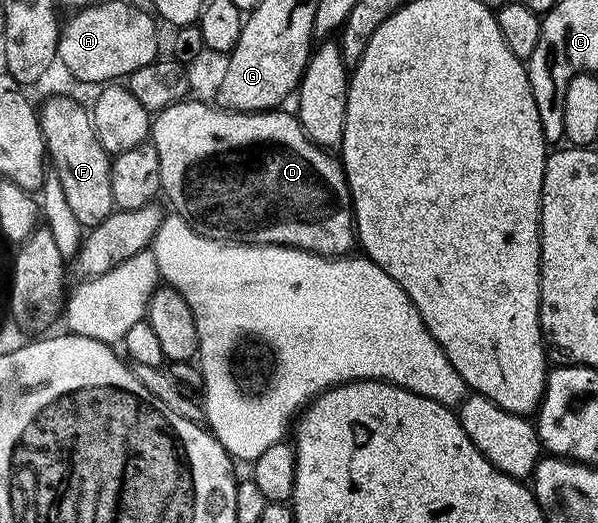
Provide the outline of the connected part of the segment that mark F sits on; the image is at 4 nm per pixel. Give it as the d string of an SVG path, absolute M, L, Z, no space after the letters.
M51 98L37 110L47 156L53 173L61 180L66 203L83 228L101 224L115 209L113 184L111 183L112 155L101 148L97 132L93 128L91 111L86 105L71 98Z

